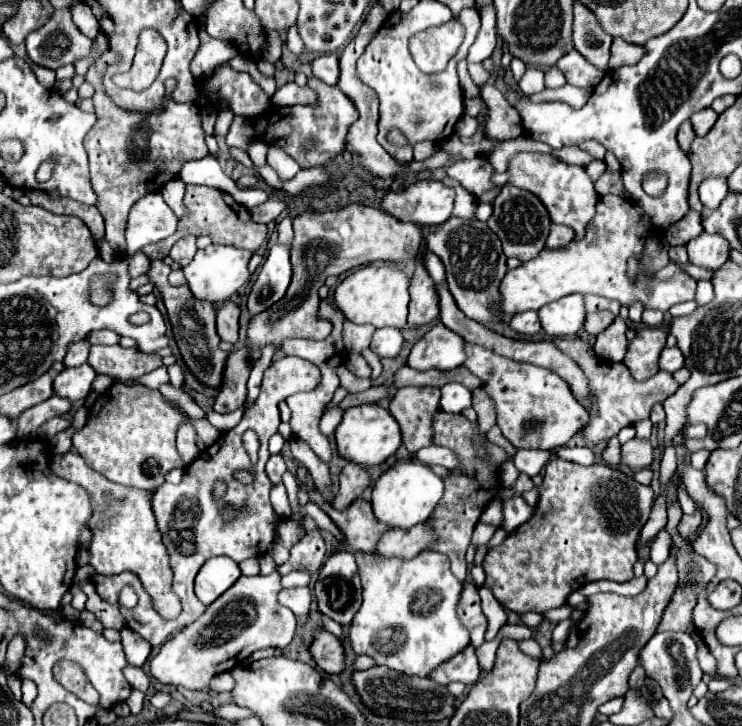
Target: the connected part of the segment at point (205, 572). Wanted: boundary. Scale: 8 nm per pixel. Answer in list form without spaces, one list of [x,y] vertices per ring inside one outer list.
[[[213,557],[203,565],[203,569],[199,569],[195,577],[195,595],[205,605],[211,605],[239,579],[239,575],[241,571],[235,561],[229,557]]]

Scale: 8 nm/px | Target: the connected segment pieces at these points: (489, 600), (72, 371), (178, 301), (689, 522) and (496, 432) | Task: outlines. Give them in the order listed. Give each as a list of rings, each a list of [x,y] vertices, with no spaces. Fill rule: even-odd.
[[[481,587],[481,589],[479,589],[479,595],[481,595],[481,607],[483,607],[483,613],[485,613],[487,621],[489,621],[485,639],[491,641],[491,639],[497,635],[497,631],[507,623],[507,615],[505,615],[503,607],[499,605],[499,601],[493,597],[493,593],[491,593],[489,587]]]
[[[85,363],[79,367],[65,367],[53,381],[53,389],[57,395],[67,397],[71,401],[85,399],[91,393],[91,383],[95,381],[95,369]]]
[[[155,259],[155,261],[151,261],[151,269],[147,275],[151,277],[151,283],[155,287],[159,287],[159,291],[163,295],[163,303],[167,307],[167,315],[169,315],[169,321],[173,327],[173,337],[175,337],[175,343],[181,351],[181,357],[183,357],[187,369],[195,375],[195,379],[201,385],[219,391],[223,385],[223,371],[225,371],[229,353],[225,353],[219,347],[221,339],[217,335],[217,325],[215,325],[215,307],[209,301],[201,301],[201,299],[193,297],[193,293],[189,291],[187,285],[171,287],[168,282],[171,270],[171,267],[163,263],[161,259]]]
[[[697,509],[693,515],[683,515],[683,519],[679,523],[679,531],[687,539],[689,535],[693,535],[699,529],[699,525],[701,525],[701,511]]]
[[[497,425],[491,429],[491,433],[487,435],[487,439],[489,439],[493,445],[499,445],[499,447],[501,447],[501,449],[503,449],[503,451],[505,451],[505,453],[511,457],[511,459],[515,457],[517,449],[515,449],[515,447],[513,447],[513,445],[511,445],[511,443],[509,443],[509,441],[507,441],[503,435],[501,435],[501,429],[499,429]]]

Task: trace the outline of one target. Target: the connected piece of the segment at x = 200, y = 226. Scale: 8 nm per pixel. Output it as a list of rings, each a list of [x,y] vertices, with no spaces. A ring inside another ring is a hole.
[[[187,185],[185,191],[185,207],[189,209],[189,215],[185,219],[179,221],[179,229],[175,235],[171,235],[167,241],[157,243],[157,253],[153,253],[151,249],[145,249],[145,253],[149,251],[149,257],[167,257],[169,255],[169,245],[177,243],[181,237],[185,235],[209,236],[215,243],[221,245],[233,245],[233,247],[241,247],[247,249],[251,253],[255,253],[261,243],[267,237],[267,225],[259,225],[255,221],[251,221],[249,211],[239,205],[237,201],[233,201],[231,195],[223,195],[223,191],[215,189],[215,187],[205,187],[205,185]]]

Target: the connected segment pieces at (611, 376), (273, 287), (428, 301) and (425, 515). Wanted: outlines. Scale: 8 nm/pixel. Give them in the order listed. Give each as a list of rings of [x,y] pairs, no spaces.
[[[579,337],[553,339],[553,343],[557,349],[561,349],[565,355],[569,355],[581,367],[581,371],[585,373],[585,377],[589,381],[589,393],[587,393],[587,397],[583,397],[581,405],[587,409],[591,419],[583,427],[581,433],[591,443],[607,443],[611,437],[615,437],[619,433],[619,429],[633,425],[639,419],[647,419],[651,407],[657,401],[665,401],[669,395],[673,395],[679,389],[679,385],[673,381],[673,377],[663,371],[659,371],[655,377],[651,377],[643,383],[637,383],[623,363],[599,361],[595,355],[589,353],[589,343],[581,341]]]
[[[275,243],[269,249],[267,261],[263,263],[261,273],[253,283],[247,299],[247,307],[251,315],[257,315],[269,309],[285,295],[291,281],[289,253],[291,253],[291,245],[283,245],[283,243]]]
[[[421,257],[417,259],[415,277],[411,283],[411,303],[409,303],[409,325],[421,327],[431,323],[439,315],[439,297],[435,293],[435,283],[427,275]]]
[[[403,461],[385,471],[373,487],[373,511],[375,517],[391,527],[413,527],[417,523],[423,523],[431,517],[437,503],[441,501],[445,493],[445,483],[441,477],[437,477],[429,465],[423,465],[419,461]]]

